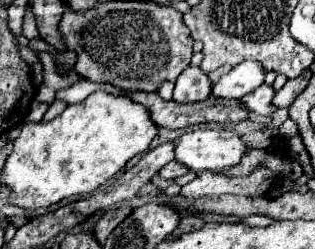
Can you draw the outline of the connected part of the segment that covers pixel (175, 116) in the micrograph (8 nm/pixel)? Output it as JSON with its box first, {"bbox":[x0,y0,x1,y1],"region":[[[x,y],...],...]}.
{"bbox":[127,91,249,129],"region":[[[129,91],[127,97],[147,107],[147,111],[151,113],[151,121],[157,127],[165,127],[165,129],[181,129],[181,127],[199,125],[199,123],[217,123],[227,129],[233,129],[239,121],[245,121],[249,113],[239,101],[219,101],[215,97],[207,97],[207,101],[203,103],[185,103],[185,105],[179,105],[175,101],[163,101],[157,93],[143,93],[143,91]]]}

